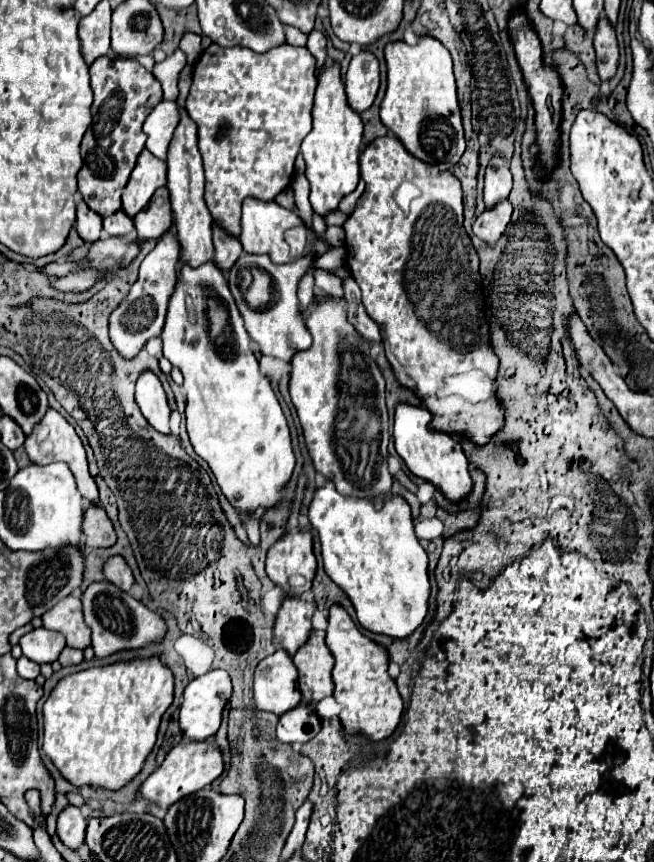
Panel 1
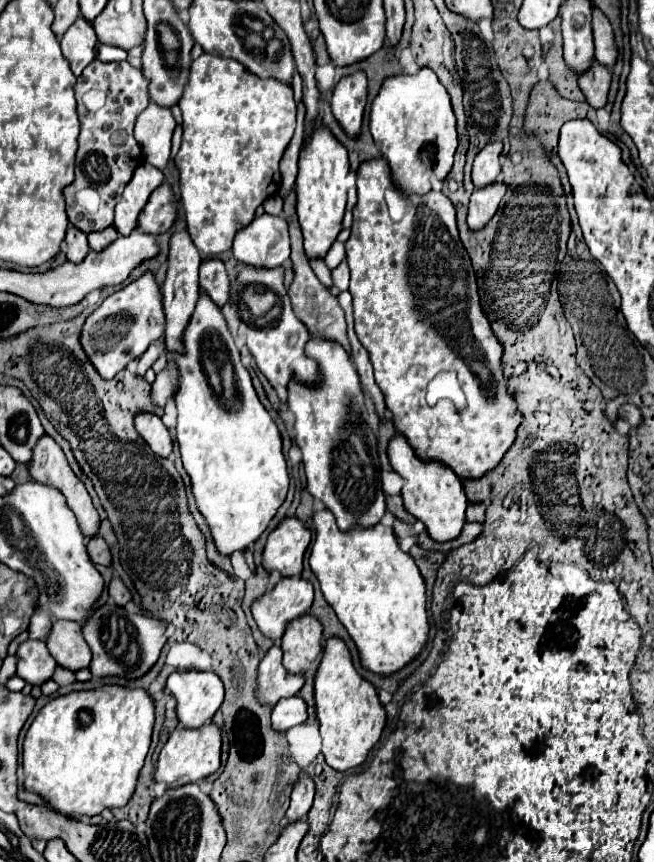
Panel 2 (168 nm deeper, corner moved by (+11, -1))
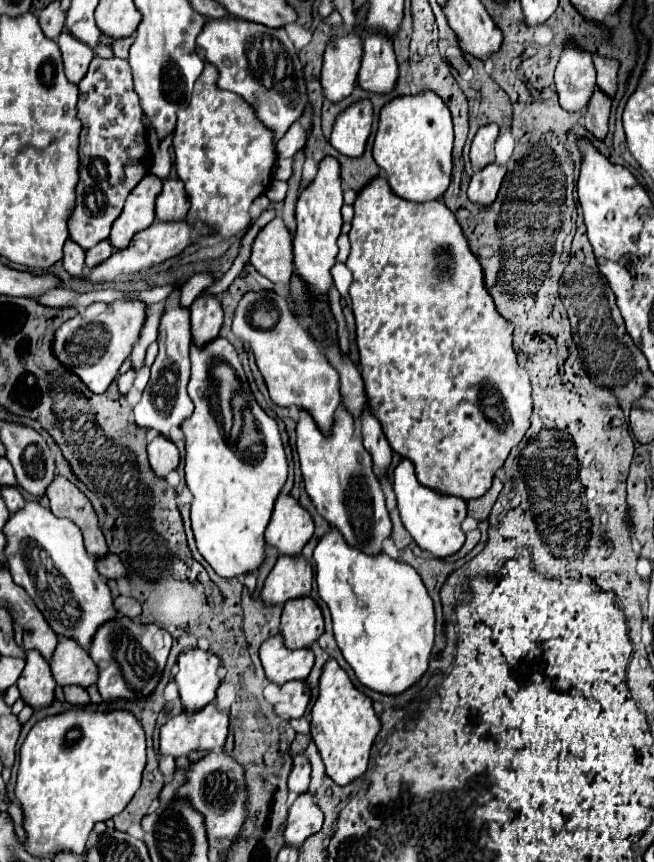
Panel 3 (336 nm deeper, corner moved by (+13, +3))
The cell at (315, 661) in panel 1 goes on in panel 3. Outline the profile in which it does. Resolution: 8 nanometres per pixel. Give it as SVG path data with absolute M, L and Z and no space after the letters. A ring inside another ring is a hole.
M301 598L283 606L281 636L287 648L309 648L323 634L323 616L315 600Z

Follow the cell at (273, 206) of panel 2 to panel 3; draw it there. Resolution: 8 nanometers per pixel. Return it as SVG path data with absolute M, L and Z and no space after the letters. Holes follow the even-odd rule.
M265 193L259 195L257 198L255 198L255 200L253 201L253 204L251 205L251 208L249 210L251 219L258 218L260 216L260 214L268 208L270 203L271 202Z

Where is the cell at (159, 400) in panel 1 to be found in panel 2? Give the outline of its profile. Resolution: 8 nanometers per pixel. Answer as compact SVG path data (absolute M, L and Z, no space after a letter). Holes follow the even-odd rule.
M141 414L135 418L135 428L157 456L163 456L163 458L171 456L173 440L169 430L163 426L161 418L153 414Z

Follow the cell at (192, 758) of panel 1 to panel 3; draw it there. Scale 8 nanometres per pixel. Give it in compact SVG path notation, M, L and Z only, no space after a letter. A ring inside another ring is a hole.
M213 702L207 704L205 710L193 712L191 716L187 716L187 714L173 716L161 728L161 748L159 748L159 754L161 756L179 758L179 756L189 756L191 752L213 752L217 748L223 748L223 744L227 740L227 726L229 726L227 714L219 712Z

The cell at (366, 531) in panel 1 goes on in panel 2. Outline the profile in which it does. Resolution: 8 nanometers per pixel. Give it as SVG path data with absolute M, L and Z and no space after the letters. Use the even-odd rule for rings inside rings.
M327 508L315 512L313 524L317 528L317 538L311 550L311 570L321 584L321 592L329 606L335 610L339 622L345 626L353 638L361 666L379 676L391 676L413 662L425 648L429 638L429 618L427 618L427 596L425 582L419 574L415 560L401 552L397 538L391 528L377 524L375 528L355 528L351 532L341 532L335 524L335 516Z

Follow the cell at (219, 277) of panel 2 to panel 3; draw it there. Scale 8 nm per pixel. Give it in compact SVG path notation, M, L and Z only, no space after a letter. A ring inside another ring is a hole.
M201 292L191 304L191 332L195 344L207 344L211 338L217 338L221 324L223 324L221 300L215 294Z

